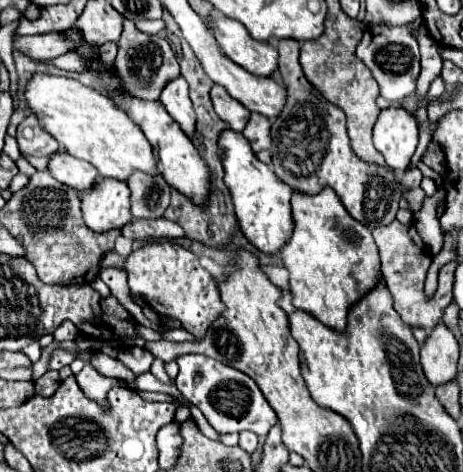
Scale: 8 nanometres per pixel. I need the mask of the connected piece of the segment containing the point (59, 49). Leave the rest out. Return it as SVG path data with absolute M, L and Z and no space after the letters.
M46 33L46 35L32 35L32 37L18 37L16 49L24 51L34 59L54 59L72 50L72 43L66 41L60 33Z

